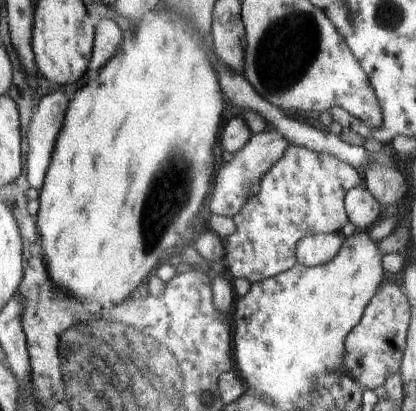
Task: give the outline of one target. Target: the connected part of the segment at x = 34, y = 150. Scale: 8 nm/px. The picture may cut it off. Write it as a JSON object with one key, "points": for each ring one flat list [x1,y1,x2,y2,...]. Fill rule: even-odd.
{"points":[[62,90,50,93,41,98,34,114,30,116,28,126,28,167,26,180,31,188,42,189,48,166,52,162,52,154,56,148,56,138,64,126,66,112,69,106,68,98]]}

